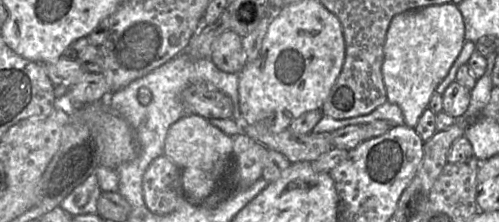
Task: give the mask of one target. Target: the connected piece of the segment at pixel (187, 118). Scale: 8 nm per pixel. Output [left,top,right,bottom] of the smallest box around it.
[164,114,233,206]

